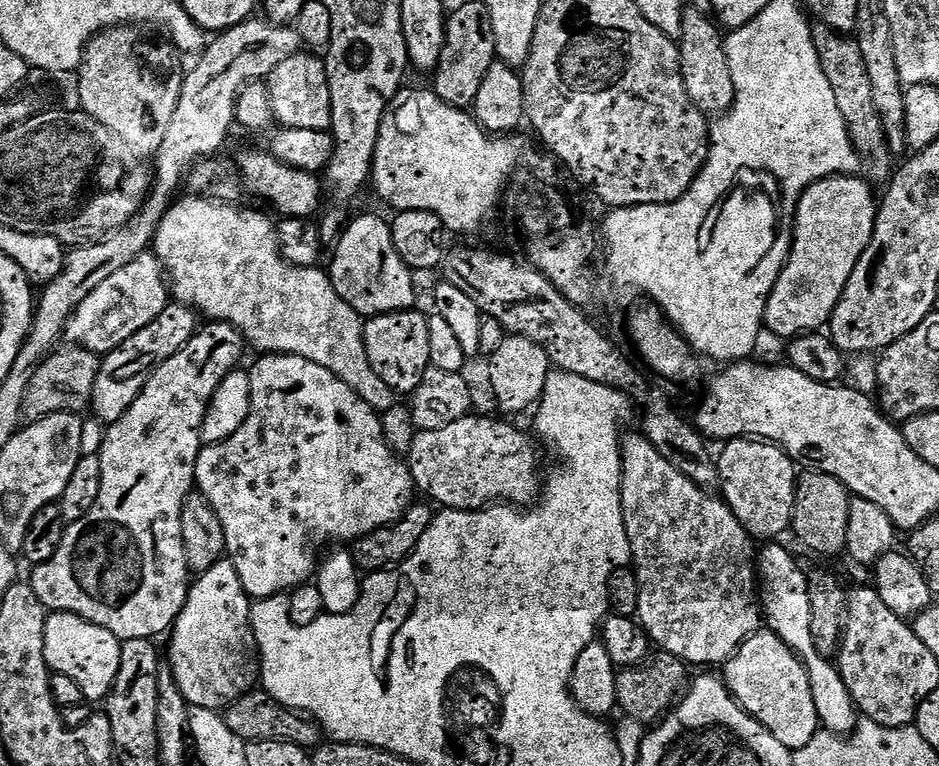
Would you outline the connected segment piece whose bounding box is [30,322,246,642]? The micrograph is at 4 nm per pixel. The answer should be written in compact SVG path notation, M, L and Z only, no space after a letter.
M208 322L205 325L205 328L203 325L196 335L190 338L190 342L186 346L182 346L182 350L178 350L178 354L174 354L174 358L166 358L166 362L162 362L162 366L158 366L158 370L154 370L154 374L148 379L146 386L130 406L130 410L126 410L126 414L122 414L122 418L118 418L118 422L107 425L99 452L102 462L102 491L98 493L98 502L94 502L94 510L90 510L90 514L86 514L86 518L78 518L78 522L65 527L62 546L58 546L58 554L54 554L54 558L50 558L50 562L35 565L31 569L30 583L32 589L34 594L38 594L38 602L42 602L45 610L49 613L69 612L70 614L78 614L82 618L94 622L94 626L102 626L102 630L110 630L110 634L114 634L121 642L134 638L155 641L156 636L162 635L163 632L165 635L175 624L188 597L190 573L182 546L182 506L194 492L196 463L202 447L202 433L208 403L212 401L218 386L222 386L224 379L232 372L237 371L239 364L236 363L239 362L240 355L246 352L245 341L235 328L231 328L228 324L215 322Z

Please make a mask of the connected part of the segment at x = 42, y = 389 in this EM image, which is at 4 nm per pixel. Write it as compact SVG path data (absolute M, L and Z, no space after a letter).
M60 346L45 356L38 366L30 386L26 386L26 398L22 398L21 417L31 422L42 416L59 412L83 413L91 405L94 378L98 378L101 357L94 352L75 346Z

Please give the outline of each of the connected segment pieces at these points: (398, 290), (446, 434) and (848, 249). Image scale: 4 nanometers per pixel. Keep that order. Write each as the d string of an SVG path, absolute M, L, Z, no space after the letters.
M360 216L345 227L335 241L336 253L332 256L330 275L338 294L361 318L381 316L387 312L411 309L416 300L412 285L414 273L394 250L392 230L387 219L380 216Z
M476 415L450 422L442 430L417 431L406 457L413 485L419 491L421 488L429 501L437 500L444 510L470 512L497 502L509 506L535 505L540 499L542 480L536 477L537 445L533 437L504 420Z
M856 174L828 176L810 185L798 202L796 219L792 222L792 249L782 274L778 274L778 282L774 282L774 290L768 296L764 311L764 328L781 336L781 341L795 340L797 336L809 332L820 332L827 325L838 298L842 298L842 290L846 290L846 282L850 282L850 274L854 274L854 266L858 266L858 258L862 258L866 246L870 246L878 196L872 193L873 185L860 178Z

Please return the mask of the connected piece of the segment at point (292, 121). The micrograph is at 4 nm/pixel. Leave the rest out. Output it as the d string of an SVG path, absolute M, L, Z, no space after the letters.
M301 54L286 58L278 70L266 77L268 105L277 125L298 130L329 131L332 127L332 107L326 75L326 64L316 54Z

